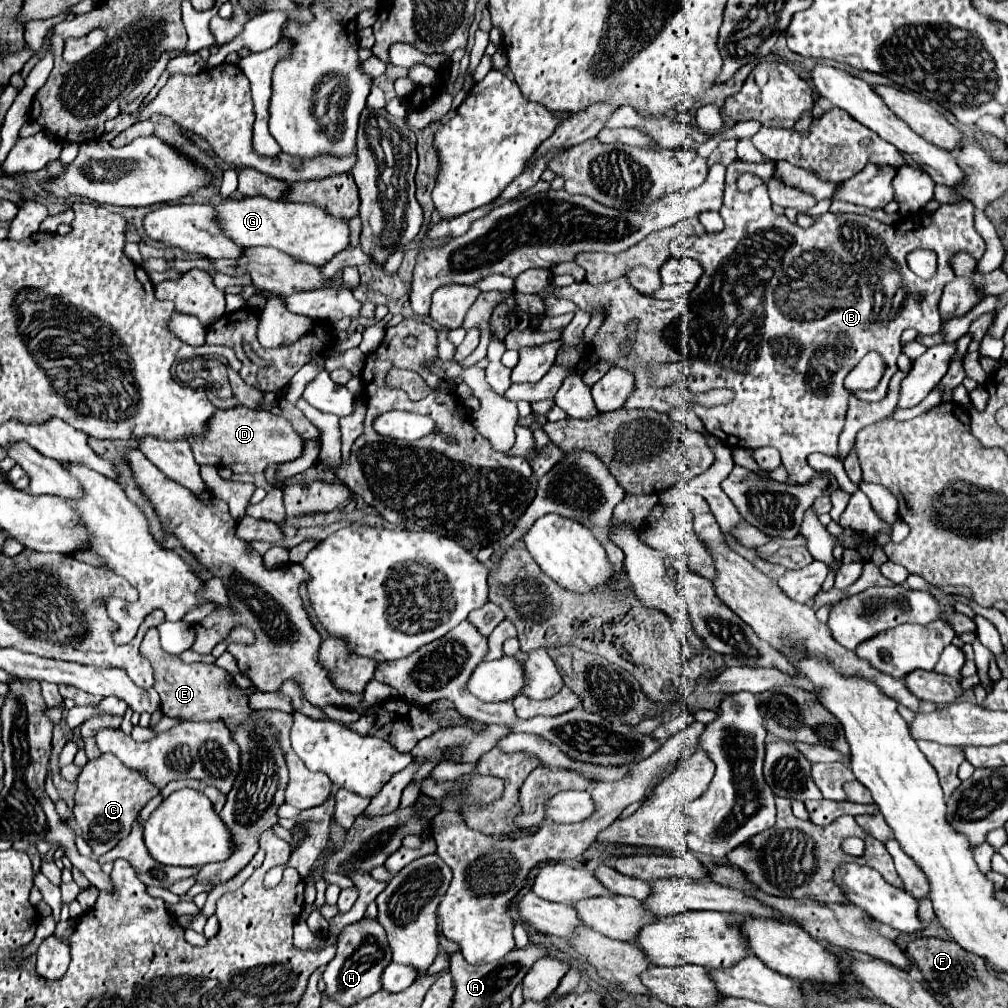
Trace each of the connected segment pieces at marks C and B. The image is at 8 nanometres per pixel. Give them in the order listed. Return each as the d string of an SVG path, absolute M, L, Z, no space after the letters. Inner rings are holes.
M97 757L85 765L79 775L79 787L75 793L73 815L77 825L81 827L83 839L91 845L93 853L101 857L111 851L121 839L131 833L131 827L139 815L139 811L153 799L159 789L149 783L141 771L125 767L117 757Z
M733 161L727 167L725 201L719 211L725 219L725 229L721 233L705 233L701 237L677 237L677 257L697 259L701 261L705 271L697 287L689 293L685 307L677 307L673 311L673 301L657 299L649 299L651 303L625 303L625 277L611 279L599 285L581 281L569 287L555 287L553 295L557 299L573 301L589 315L601 311L605 313L603 325L593 335L591 355L595 355L599 361L611 363L613 367L623 367L635 375L633 391L625 399L623 407L649 407L661 411L661 387L653 389L647 385L647 379L639 369L641 363L691 361L691 373L707 375L709 389L729 387L735 391L735 399L731 401L731 405L719 407L717 421L709 421L707 431L729 447L771 445L779 449L783 465L789 471L787 483L807 483L813 475L817 475L817 471L807 465L809 453L817 451L825 455L837 455L837 437L845 423L849 395L857 395L865 401L881 401L885 397L887 383L897 371L895 361L899 357L901 333L905 329L915 329L917 333L933 335L941 329L937 299L941 297L943 287L955 279L951 257L965 251L979 261L985 253L985 241L975 229L975 205L967 199L959 203L943 203L935 213L915 213L901 219L901 225L885 225L877 219L855 213L835 215L827 211L825 215L815 219L813 227L801 229L799 225L789 223L785 215L775 215L771 209L765 183L773 175L773 167L775 161ZM745 171L759 175L763 179L763 185L757 185L749 193L741 193L737 189L737 177ZM913 249L929 249L937 253L937 273L929 281L921 281L909 269L905 257ZM629 319L639 319L639 329L633 339L637 359L621 359L619 355L619 343L625 337L625 323ZM871 349L877 349L885 359L885 373L879 385L871 391L847 391L843 379ZM691 351L697 351L699 357L695 359Z

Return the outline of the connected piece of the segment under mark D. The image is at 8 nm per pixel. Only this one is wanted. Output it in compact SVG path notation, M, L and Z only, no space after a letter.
M247 407L215 411L205 427L205 433L191 435L187 441L199 465L217 465L217 467L225 465L233 473L251 473L251 475L265 471L267 465L293 461L303 451L303 441L285 419L279 419L269 411L253 411Z

